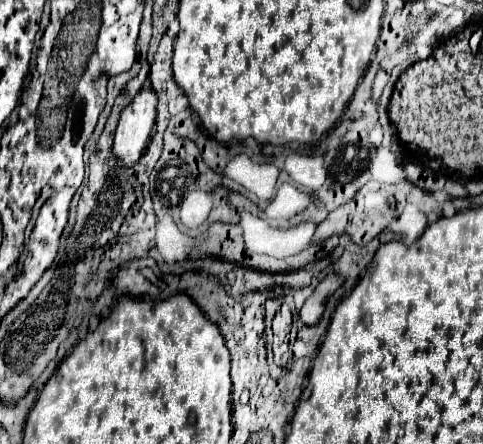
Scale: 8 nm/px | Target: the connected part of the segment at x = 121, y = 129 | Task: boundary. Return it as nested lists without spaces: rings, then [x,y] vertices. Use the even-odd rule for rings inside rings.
[[[143,88],[139,96],[127,106],[127,110],[123,110],[113,142],[113,154],[123,168],[137,164],[143,156],[155,124],[155,108],[155,92],[151,88]]]

